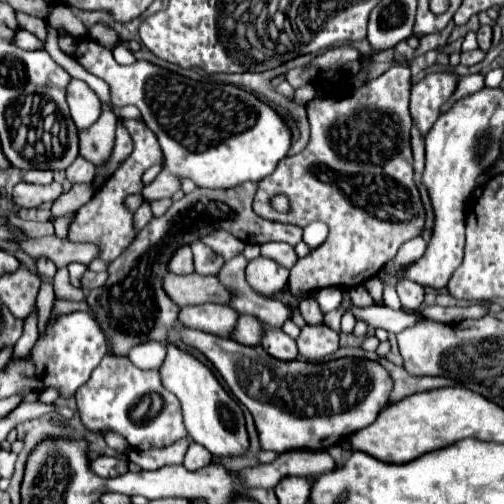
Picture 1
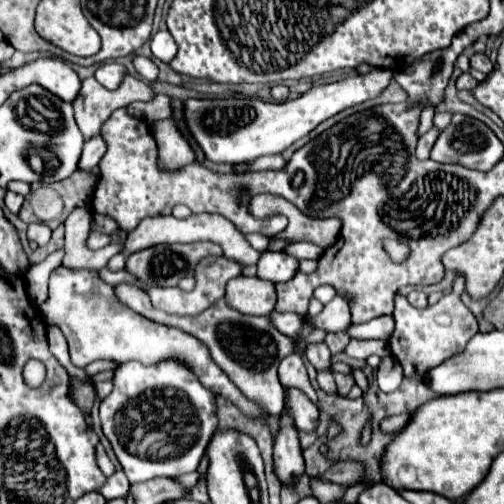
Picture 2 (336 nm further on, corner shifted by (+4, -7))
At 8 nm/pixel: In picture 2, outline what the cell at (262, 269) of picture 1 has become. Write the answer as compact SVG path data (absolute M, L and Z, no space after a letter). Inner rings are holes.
M284 251L264 253L258 261L258 277L272 283L290 281L296 275L296 271L298 271L298 259Z

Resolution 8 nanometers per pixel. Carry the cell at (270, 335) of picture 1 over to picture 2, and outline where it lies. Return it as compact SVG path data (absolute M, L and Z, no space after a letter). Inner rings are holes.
M286 389L286 397L288 397L288 407L290 413L294 417L294 423L300 431L312 433L318 427L318 409L310 403L310 399L300 391L300 389Z

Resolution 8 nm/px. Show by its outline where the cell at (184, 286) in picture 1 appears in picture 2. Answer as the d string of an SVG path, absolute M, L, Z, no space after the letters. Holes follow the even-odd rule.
M236 277L226 285L230 307L248 315L268 315L274 311L276 289L260 277Z

